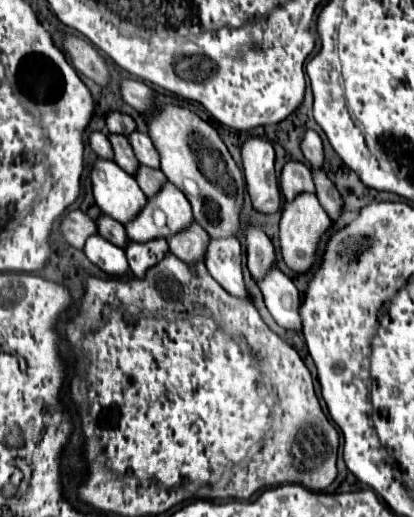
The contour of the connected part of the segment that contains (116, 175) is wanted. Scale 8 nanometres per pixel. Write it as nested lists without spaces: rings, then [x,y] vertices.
[[[96,160],[90,172],[92,194],[100,210],[118,222],[128,222],[146,204],[146,196],[136,186],[134,176],[126,174],[112,160]]]

